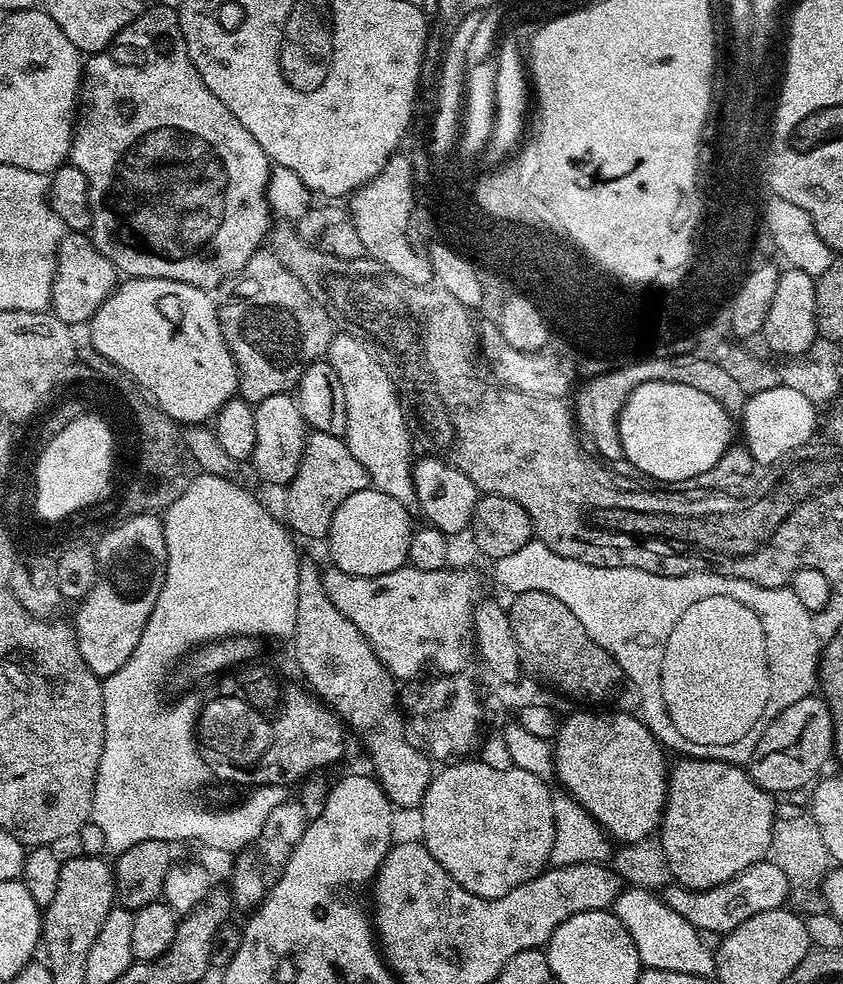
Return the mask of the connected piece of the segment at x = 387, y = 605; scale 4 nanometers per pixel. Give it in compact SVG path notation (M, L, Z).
M335 566L323 569L324 589L330 602L370 642L370 646L378 654L385 668L397 681L405 682L419 677L426 666L436 666L439 673L452 675L461 673L470 656L474 654L474 633L472 631L473 610L478 600L476 591L480 588L480 580L472 572L464 568L456 568L448 572L444 568L438 570L418 570L405 566L390 574L377 576L348 576Z

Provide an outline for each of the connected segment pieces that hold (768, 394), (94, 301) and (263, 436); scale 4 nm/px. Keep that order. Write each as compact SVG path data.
M781 387L749 395L742 413L744 440L748 443L745 444L746 451L764 465L787 457L793 450L803 449L811 441L808 439L816 428L816 412L817 405L802 390Z
M68 232L61 238L56 251L56 273L52 283L50 311L63 324L87 325L92 315L106 302L106 298L118 283L118 273L114 265L97 250L91 235L82 232Z
M286 392L274 394L255 405L255 409L254 450L250 461L251 467L256 467L257 474L266 483L287 486L298 470L298 462L302 462L302 450L306 439L306 425L299 399Z

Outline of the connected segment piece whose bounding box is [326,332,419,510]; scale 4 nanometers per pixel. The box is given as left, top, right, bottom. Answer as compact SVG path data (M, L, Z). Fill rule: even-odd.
M352 333L333 335L326 353L328 364L334 366L346 399L346 432L344 439L354 458L367 470L371 487L394 497L410 510L419 500L414 490L412 470L412 436L403 401L388 369L372 351L371 345Z

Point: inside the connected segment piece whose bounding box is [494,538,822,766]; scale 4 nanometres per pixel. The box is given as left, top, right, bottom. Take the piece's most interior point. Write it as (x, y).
(715, 659)

